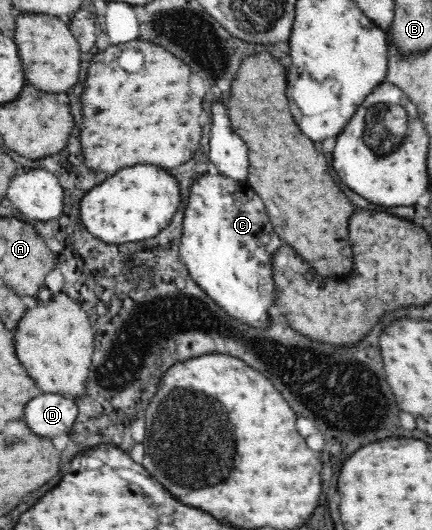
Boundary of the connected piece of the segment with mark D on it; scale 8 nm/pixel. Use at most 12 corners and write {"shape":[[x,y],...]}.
{"shape":[[44,392],[28,402],[26,424],[54,440],[72,434],[75,401]]}

